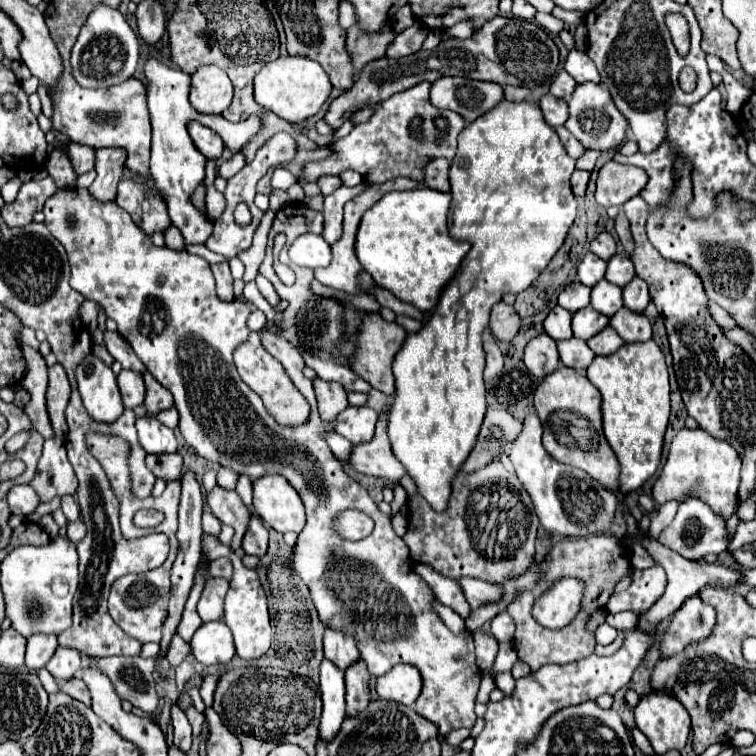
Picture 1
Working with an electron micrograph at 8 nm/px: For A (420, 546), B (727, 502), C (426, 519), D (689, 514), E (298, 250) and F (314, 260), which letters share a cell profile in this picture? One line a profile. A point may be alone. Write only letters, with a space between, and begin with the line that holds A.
A C
B
D
E F

